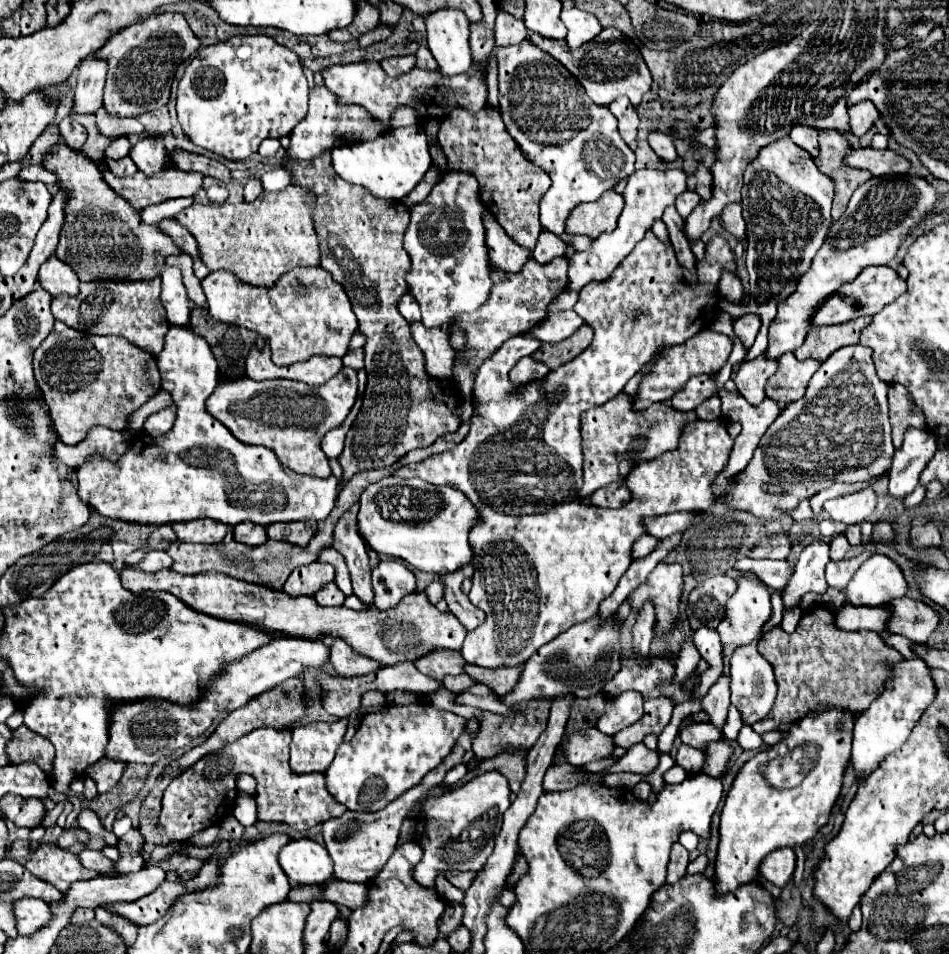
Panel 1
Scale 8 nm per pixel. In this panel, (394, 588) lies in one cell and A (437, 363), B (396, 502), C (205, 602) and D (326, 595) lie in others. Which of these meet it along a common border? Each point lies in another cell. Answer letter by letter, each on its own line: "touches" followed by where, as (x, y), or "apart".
A: apart
B: touches (402, 561)
C: touches (395, 605)
D: apart

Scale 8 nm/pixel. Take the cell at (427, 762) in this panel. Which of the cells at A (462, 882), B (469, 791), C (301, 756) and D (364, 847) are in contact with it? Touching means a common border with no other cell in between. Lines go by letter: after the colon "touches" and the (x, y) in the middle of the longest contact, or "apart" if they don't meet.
A: apart
B: apart
C: touches (334, 757)
D: touches (414, 786)

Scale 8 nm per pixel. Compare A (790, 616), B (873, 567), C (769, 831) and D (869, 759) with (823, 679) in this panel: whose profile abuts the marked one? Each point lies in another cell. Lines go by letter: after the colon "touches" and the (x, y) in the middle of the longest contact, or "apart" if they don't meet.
A: touches (794, 628)
B: touches (828, 608)
C: touches (827, 707)
D: touches (885, 686)

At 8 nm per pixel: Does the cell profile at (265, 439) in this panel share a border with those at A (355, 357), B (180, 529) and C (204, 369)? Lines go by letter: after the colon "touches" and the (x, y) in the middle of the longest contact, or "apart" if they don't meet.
A: touches (350, 367)
B: apart
C: touches (256, 444)

